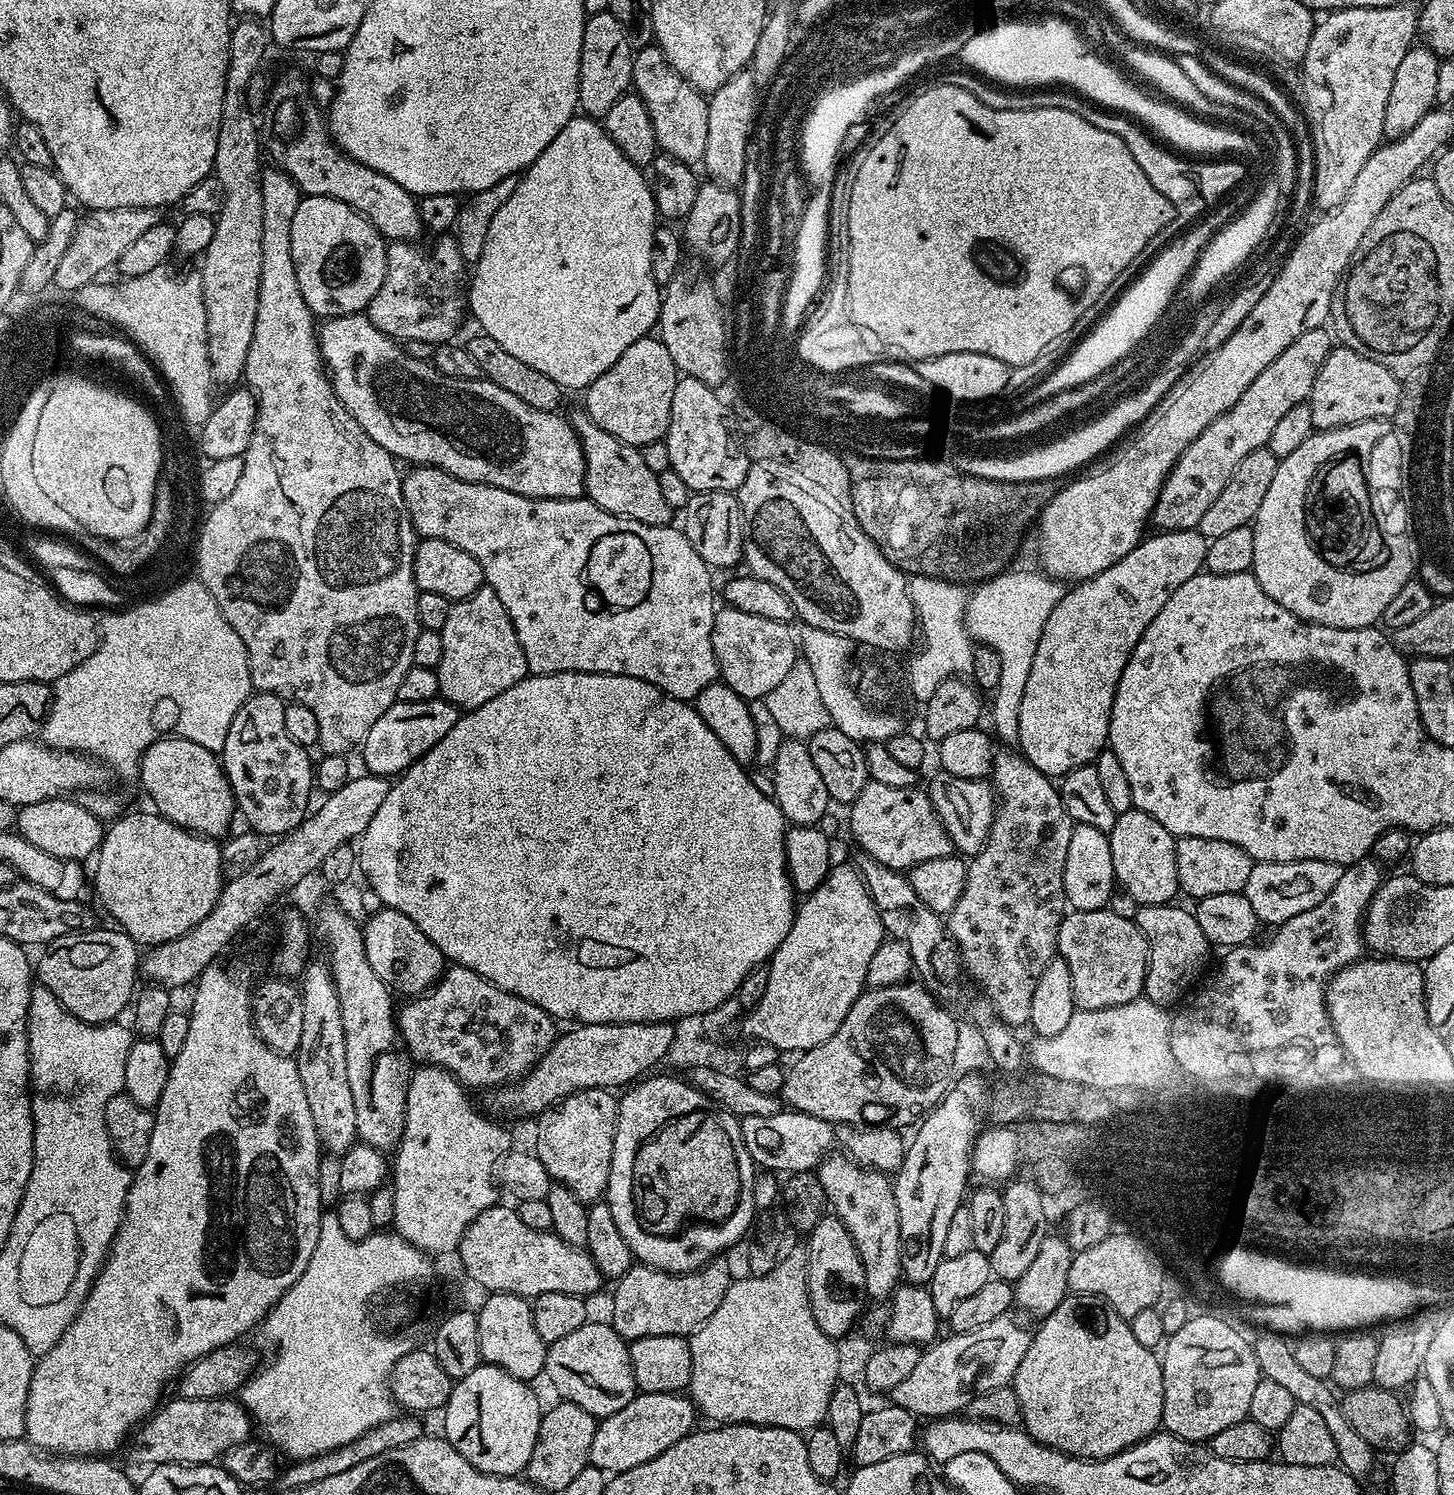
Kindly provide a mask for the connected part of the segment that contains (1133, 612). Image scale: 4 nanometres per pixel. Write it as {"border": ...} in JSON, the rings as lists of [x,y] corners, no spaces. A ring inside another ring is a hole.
{"border":[[[1187,528],[1177,532],[1160,532],[1155,535],[1149,535],[1141,540],[1138,546],[1134,546],[1134,550],[1130,550],[1130,554],[1126,554],[1126,558],[1114,562],[1114,566],[1102,570],[1094,578],[1079,581],[1075,586],[1069,587],[1058,602],[1058,606],[1054,606],[1054,610],[1050,610],[1050,618],[1046,618],[1046,626],[1042,626],[1042,638],[1038,638],[1038,650],[1034,650],[1034,662],[1030,662],[1030,678],[1026,678],[1026,694],[1022,694],[1022,710],[1018,713],[1019,751],[1023,752],[1025,758],[1035,768],[1042,770],[1042,774],[1053,778],[1062,778],[1070,770],[1095,761],[1097,754],[1107,745],[1110,714],[1114,706],[1114,694],[1118,690],[1118,678],[1122,678],[1122,670],[1126,670],[1126,662],[1130,658],[1134,646],[1138,646],[1146,626],[1150,626],[1150,622],[1154,622],[1154,614],[1158,614],[1158,610],[1162,610],[1162,606],[1166,606],[1166,598],[1170,598],[1170,594],[1174,594],[1174,590],[1178,590],[1178,586],[1182,586],[1182,582],[1190,582],[1190,578],[1194,578],[1204,568],[1209,540],[1199,530]]]}

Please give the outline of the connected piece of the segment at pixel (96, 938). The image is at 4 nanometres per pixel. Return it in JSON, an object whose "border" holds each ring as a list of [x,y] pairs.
{"border":[[[93,927],[87,932],[71,932],[62,938],[52,940],[43,945],[40,964],[35,965],[34,972],[39,983],[62,1002],[64,1009],[74,1018],[87,1024],[111,1024],[121,1019],[124,1008],[131,1005],[134,993],[137,991],[136,976],[138,977],[138,945],[135,940],[126,935],[123,930],[111,932],[108,928]]]}

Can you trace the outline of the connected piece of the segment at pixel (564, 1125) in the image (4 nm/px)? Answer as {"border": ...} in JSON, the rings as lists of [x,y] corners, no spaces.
{"border":[[[587,1088],[562,1098],[535,1121],[535,1156],[555,1183],[566,1186],[586,1206],[597,1203],[608,1190],[617,1111],[617,1097],[609,1089]]]}

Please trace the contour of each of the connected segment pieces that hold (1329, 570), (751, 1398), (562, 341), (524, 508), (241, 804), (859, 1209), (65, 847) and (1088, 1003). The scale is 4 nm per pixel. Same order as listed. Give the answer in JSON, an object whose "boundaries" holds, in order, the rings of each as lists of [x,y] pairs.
{"boundaries":[[[[1367,420],[1366,422],[1358,422],[1350,426],[1342,426],[1341,428],[1326,428],[1323,430],[1313,431],[1310,438],[1306,438],[1306,442],[1302,442],[1302,446],[1298,446],[1298,450],[1294,450],[1294,454],[1283,457],[1280,460],[1278,470],[1274,473],[1274,478],[1270,482],[1270,486],[1266,490],[1266,498],[1262,498],[1262,506],[1258,506],[1258,514],[1256,519],[1252,521],[1252,533],[1254,534],[1254,562],[1251,566],[1251,573],[1255,576],[1258,586],[1262,586],[1262,590],[1266,590],[1266,594],[1270,594],[1270,598],[1274,598],[1274,602],[1278,602],[1278,606],[1286,606],[1286,610],[1290,610],[1290,614],[1294,614],[1299,620],[1308,620],[1311,624],[1321,624],[1322,626],[1330,626],[1331,628],[1371,628],[1383,617],[1386,606],[1390,606],[1390,602],[1398,595],[1398,590],[1402,590],[1402,586],[1406,586],[1406,582],[1413,579],[1414,573],[1418,568],[1418,545],[1417,538],[1414,535],[1412,509],[1410,507],[1409,497],[1406,495],[1406,453],[1400,446],[1399,432],[1396,431],[1393,421],[1386,420]]],[[[803,1247],[792,1248],[788,1256],[781,1255],[770,1274],[762,1277],[745,1275],[745,1280],[733,1279],[726,1290],[726,1298],[722,1298],[722,1306],[706,1318],[706,1322],[698,1331],[692,1333],[688,1340],[692,1355],[692,1383],[690,1385],[690,1399],[696,1405],[701,1417],[709,1416],[709,1421],[717,1425],[726,1424],[761,1424],[763,1428],[785,1428],[791,1432],[807,1433],[809,1430],[823,1425],[828,1419],[830,1398],[835,1391],[840,1376],[840,1352],[836,1349],[837,1341],[820,1329],[812,1313],[810,1298],[808,1297],[808,1254]]],[[[583,114],[577,115],[538,154],[538,158],[529,168],[525,168],[522,175],[517,179],[514,186],[514,194],[498,209],[498,214],[494,214],[494,219],[490,221],[490,231],[486,233],[486,246],[482,246],[482,258],[471,269],[470,283],[466,288],[466,304],[476,315],[476,320],[481,324],[483,335],[494,338],[498,346],[503,346],[509,354],[514,354],[514,358],[519,358],[521,362],[526,362],[526,366],[534,366],[534,370],[546,374],[546,378],[554,378],[560,387],[565,390],[571,388],[587,389],[589,384],[594,382],[622,354],[626,354],[626,346],[634,346],[642,337],[649,335],[657,327],[660,319],[660,302],[662,299],[662,288],[656,284],[654,274],[651,273],[651,250],[655,241],[655,230],[658,227],[658,213],[656,203],[652,197],[652,185],[646,179],[641,169],[606,134],[603,123],[589,118]]],[[[416,466],[412,473],[402,480],[402,494],[406,502],[406,510],[421,537],[429,540],[441,540],[458,546],[458,550],[466,550],[478,566],[482,566],[484,583],[502,598],[502,606],[506,606],[506,614],[510,614],[510,622],[518,634],[518,642],[522,646],[522,654],[526,654],[526,666],[534,676],[546,674],[562,674],[563,672],[593,672],[594,674],[622,674],[626,678],[642,678],[642,682],[650,682],[658,686],[675,700],[695,701],[706,686],[717,683],[718,669],[712,631],[718,604],[712,601],[712,576],[706,561],[690,546],[683,531],[676,526],[643,524],[637,520],[627,520],[624,516],[615,516],[602,510],[594,501],[587,498],[579,500],[535,500],[522,494],[514,494],[510,490],[502,490],[498,486],[486,486],[466,482],[462,478],[454,478],[441,468]]],[[[253,691],[248,701],[234,714],[234,722],[230,722],[230,734],[226,734],[226,746],[222,753],[224,773],[232,787],[239,815],[249,829],[261,838],[279,838],[294,831],[310,811],[308,803],[314,793],[314,760],[309,749],[298,746],[294,738],[286,730],[284,709],[286,701],[269,692]]],[[[829,1155],[820,1161],[818,1179],[831,1211],[850,1230],[862,1270],[866,1274],[867,1299],[887,1301],[902,1280],[902,1234],[893,1181],[885,1173],[863,1167],[847,1155]]],[[[57,798],[30,802],[30,806],[22,806],[16,813],[15,831],[20,833],[26,842],[38,846],[38,850],[46,850],[46,854],[54,854],[54,858],[63,860],[87,861],[95,857],[106,831],[101,817],[96,816],[83,803],[75,804],[72,798]]],[[[1107,907],[1089,912],[1069,911],[1058,930],[1056,951],[1070,966],[1074,1002],[1079,1010],[1122,1006],[1142,996],[1148,969],[1148,947],[1135,919],[1108,912]]]]}

